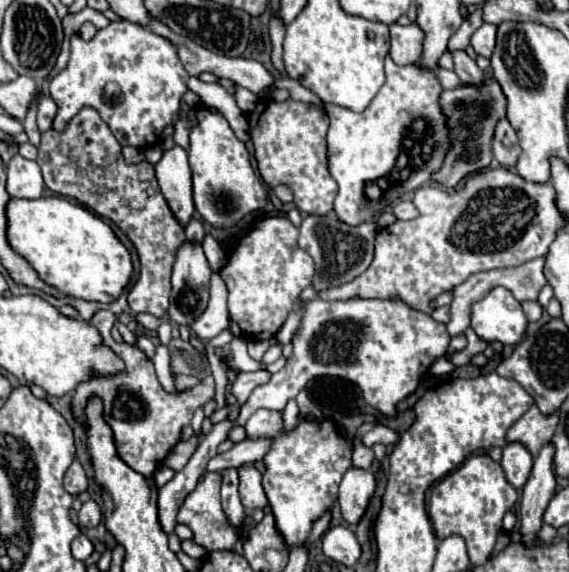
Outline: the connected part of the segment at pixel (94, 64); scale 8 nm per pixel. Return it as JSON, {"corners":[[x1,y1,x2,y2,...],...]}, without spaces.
{"corners":[[124,19,112,21,108,27,98,29,98,33,90,41,84,41,80,35,72,35,70,47,72,53,68,67,50,81,50,97,58,105,54,129,64,131,70,117,74,117,82,107,94,107,100,111,100,117,108,123,110,131,114,133,122,147,130,145,146,149,150,145,156,145,160,141,162,129,172,123,172,117,180,109,182,95,188,91,186,81,190,75,182,67,176,47,168,39,152,33,150,29,144,29,142,25]]}

